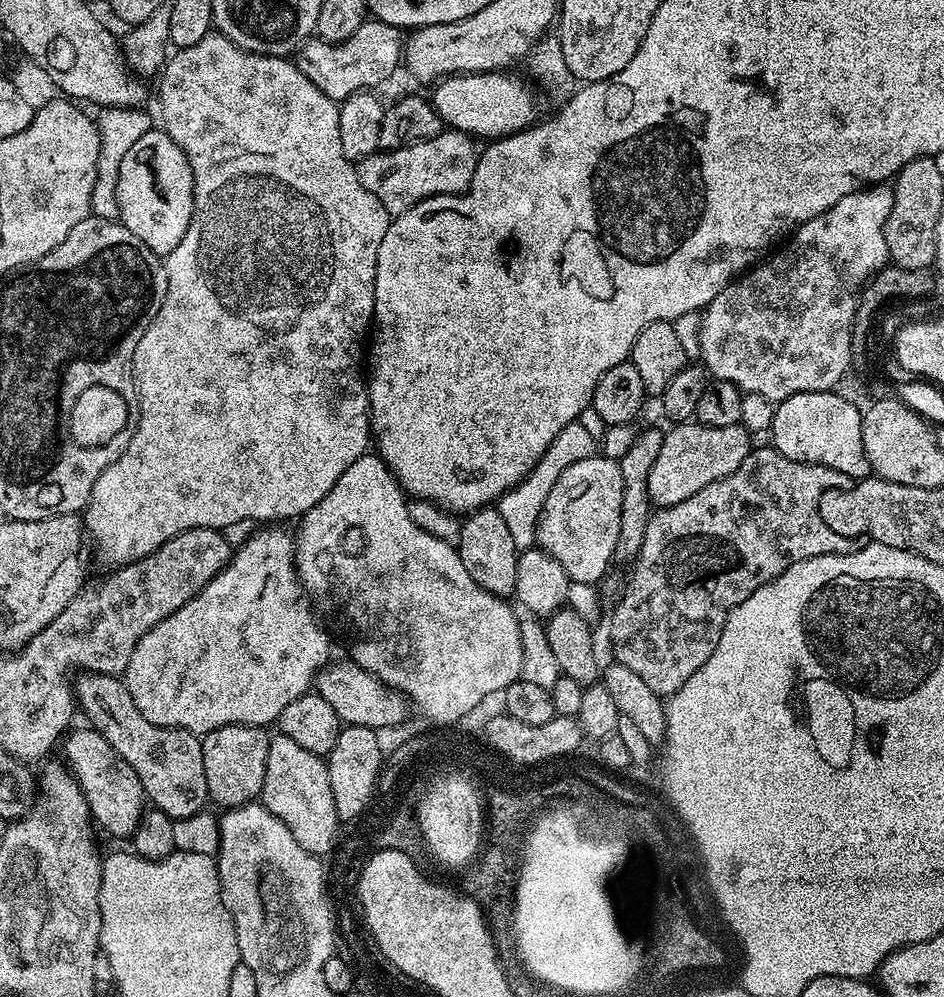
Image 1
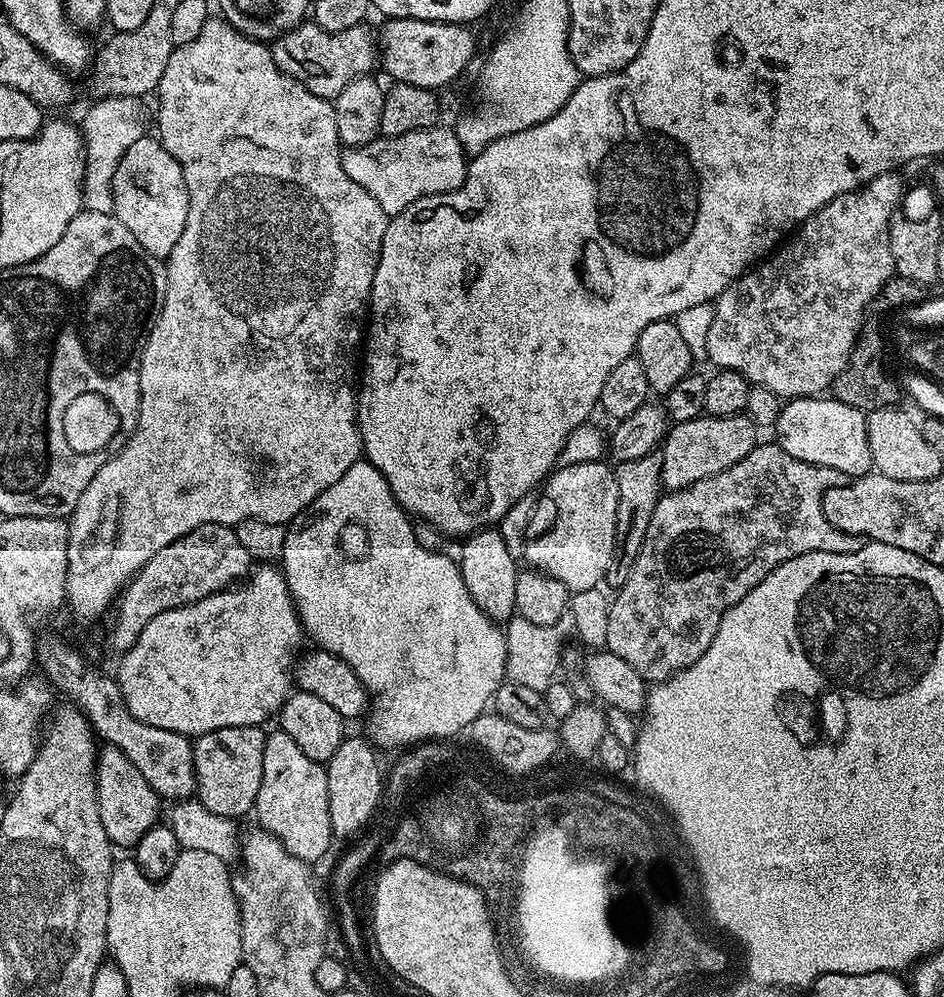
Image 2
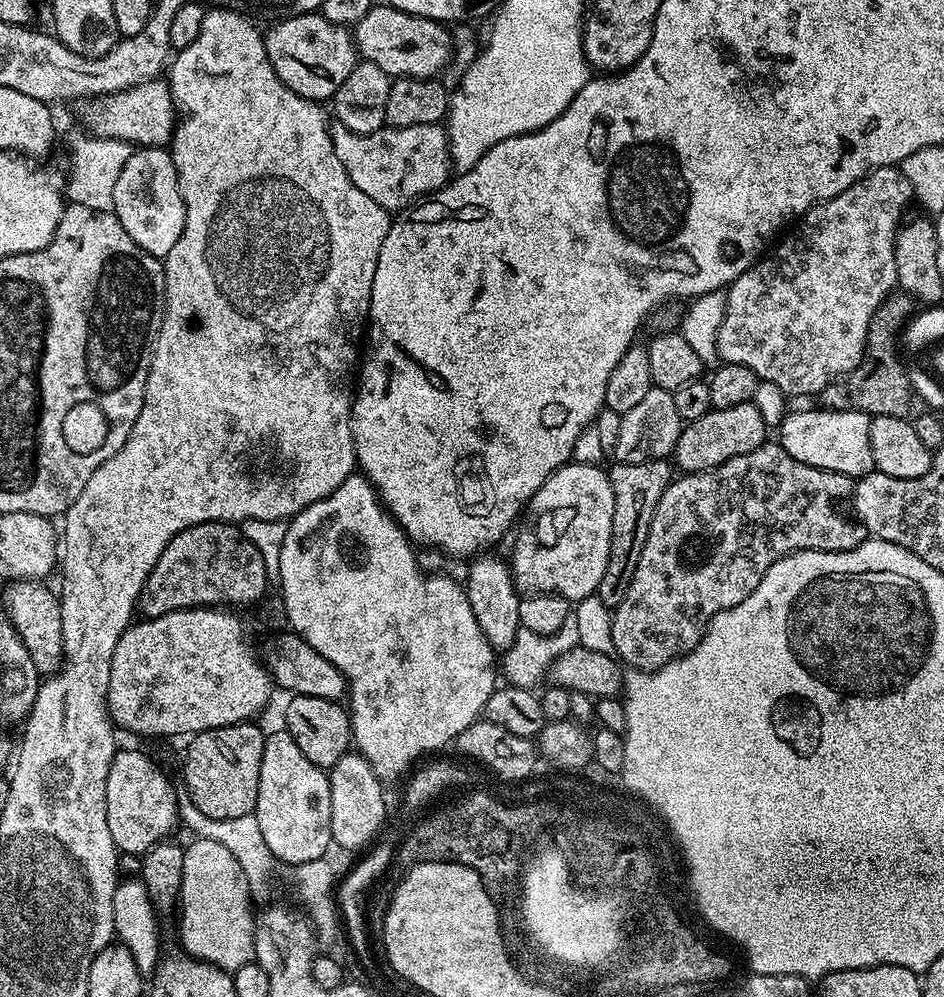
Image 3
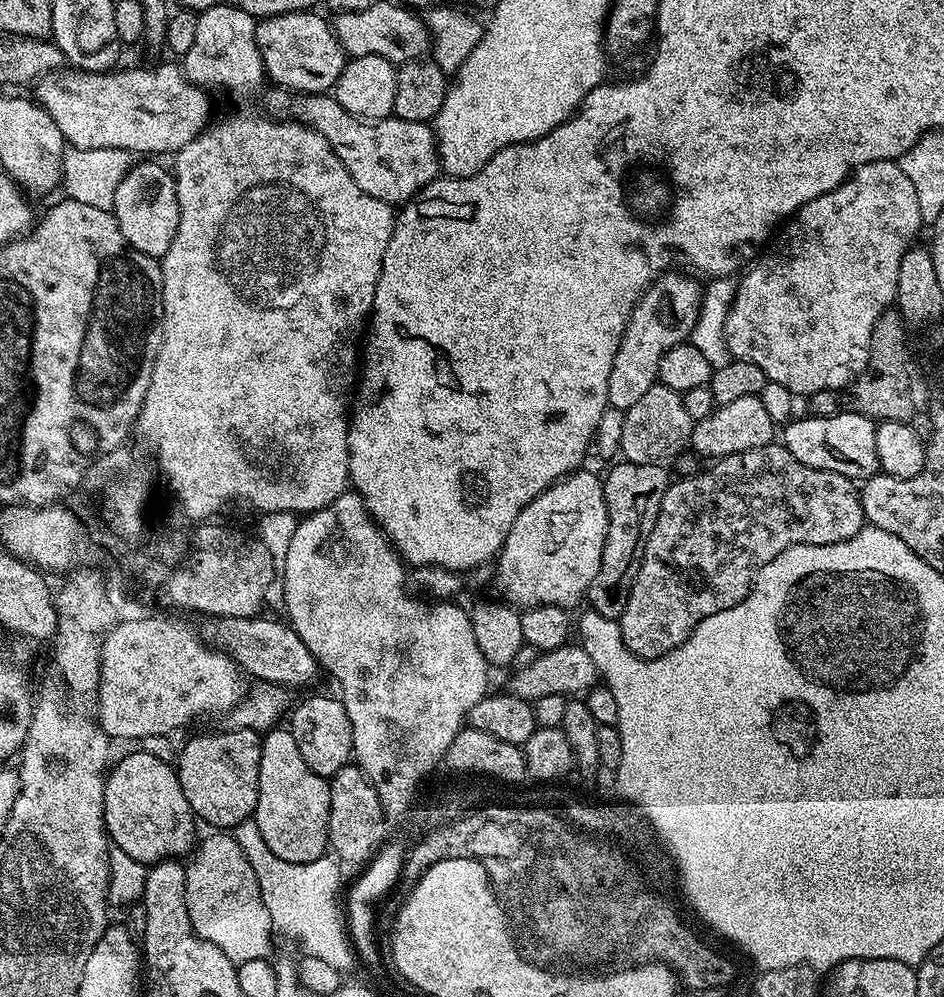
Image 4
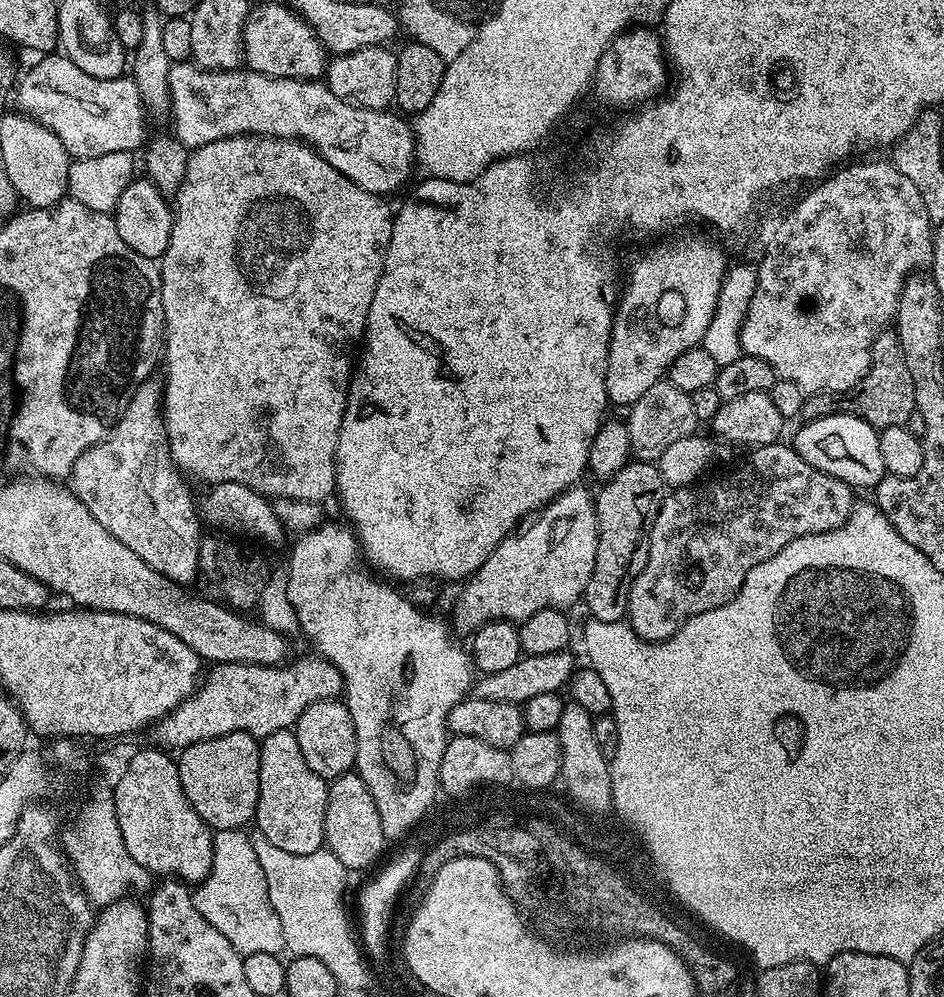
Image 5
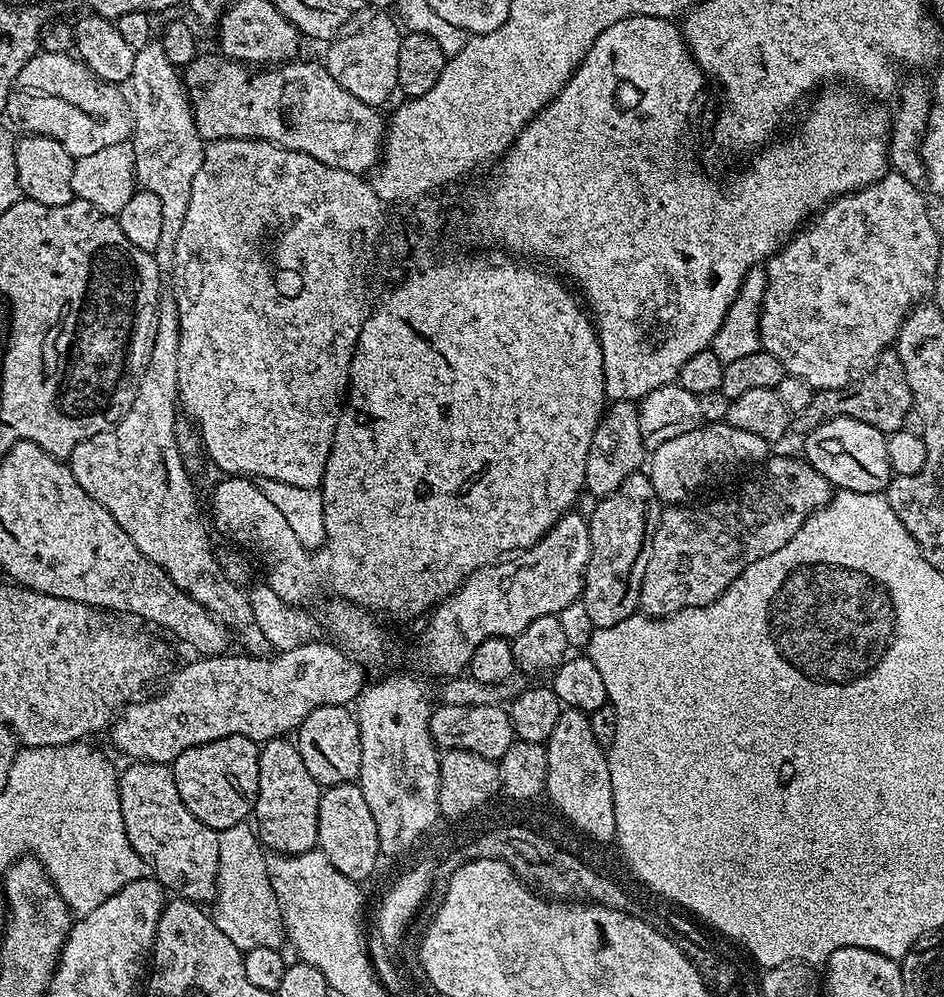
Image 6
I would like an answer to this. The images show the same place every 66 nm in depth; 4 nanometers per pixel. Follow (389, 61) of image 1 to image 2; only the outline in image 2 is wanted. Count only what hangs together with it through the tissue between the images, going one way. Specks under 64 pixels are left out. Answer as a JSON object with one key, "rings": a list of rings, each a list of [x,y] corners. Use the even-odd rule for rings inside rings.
{"rings":[[[305,22],[292,28],[289,32],[283,32],[277,40],[271,41],[272,57],[281,70],[290,74],[290,78],[304,84],[306,90],[310,90],[310,94],[318,94],[323,100],[335,101],[336,96],[342,94],[342,90],[346,90],[346,86],[350,86],[350,82],[354,82],[359,76],[369,75],[375,64],[377,67],[378,36],[368,27],[367,23],[363,23],[358,26],[350,26],[350,30],[327,32],[315,22]]]}

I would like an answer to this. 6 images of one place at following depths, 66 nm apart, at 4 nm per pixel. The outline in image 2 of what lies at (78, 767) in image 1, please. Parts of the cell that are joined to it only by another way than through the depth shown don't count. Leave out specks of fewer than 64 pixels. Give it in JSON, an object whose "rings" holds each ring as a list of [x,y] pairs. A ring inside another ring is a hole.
{"rings":[[[111,746],[99,749],[96,761],[96,793],[98,794],[98,814],[102,818],[102,826],[106,830],[109,840],[117,849],[135,849],[142,834],[146,834],[146,830],[155,828],[161,819],[160,795],[138,772],[138,766],[134,766],[134,762],[126,754],[122,754],[122,750]]]}

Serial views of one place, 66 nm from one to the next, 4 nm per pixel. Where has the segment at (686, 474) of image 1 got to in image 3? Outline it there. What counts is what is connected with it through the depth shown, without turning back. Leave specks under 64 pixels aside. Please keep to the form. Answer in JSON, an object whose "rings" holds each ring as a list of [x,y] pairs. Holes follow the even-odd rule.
{"rings":[[[753,404],[713,408],[702,414],[698,422],[684,425],[674,453],[675,467],[684,474],[717,468],[722,466],[722,462],[730,462],[730,458],[738,458],[738,454],[750,454],[750,450],[758,450],[758,446],[766,443],[767,436],[764,435],[769,435],[769,432],[766,422],[762,422],[762,414],[758,414]]]}

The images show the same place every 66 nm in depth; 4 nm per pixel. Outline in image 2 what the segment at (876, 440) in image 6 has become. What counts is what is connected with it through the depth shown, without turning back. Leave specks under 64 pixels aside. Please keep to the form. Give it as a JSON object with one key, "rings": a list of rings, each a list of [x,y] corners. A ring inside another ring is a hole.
{"rings":[[[792,398],[781,407],[774,429],[775,439],[790,458],[842,470],[849,478],[873,471],[868,422],[865,413],[835,398]]]}

